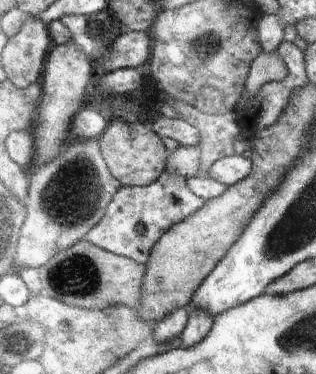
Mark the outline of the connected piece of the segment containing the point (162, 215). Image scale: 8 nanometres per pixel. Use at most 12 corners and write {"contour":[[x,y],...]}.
{"contour":[[164,171],[121,186],[108,220],[87,236],[140,265],[205,200]]}

